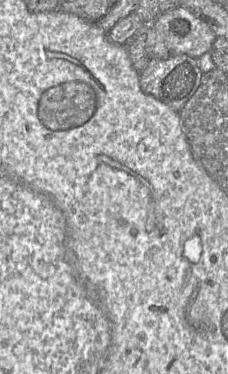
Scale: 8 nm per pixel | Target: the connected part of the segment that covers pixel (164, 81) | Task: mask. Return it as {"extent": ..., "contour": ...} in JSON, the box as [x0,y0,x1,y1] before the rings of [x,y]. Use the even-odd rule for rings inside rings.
{"extent":[140,54,202,113],"contour":[[[185,54],[166,60],[150,59],[140,74],[140,87],[145,94],[180,113],[200,86],[202,76],[198,59]]]}

